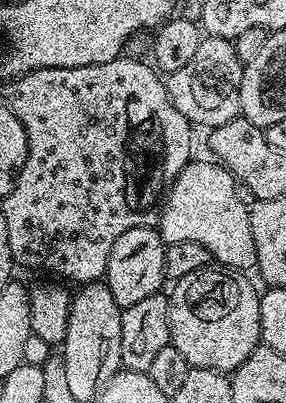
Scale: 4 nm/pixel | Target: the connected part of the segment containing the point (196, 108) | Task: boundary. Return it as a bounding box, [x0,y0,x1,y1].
[165,35,245,131]

